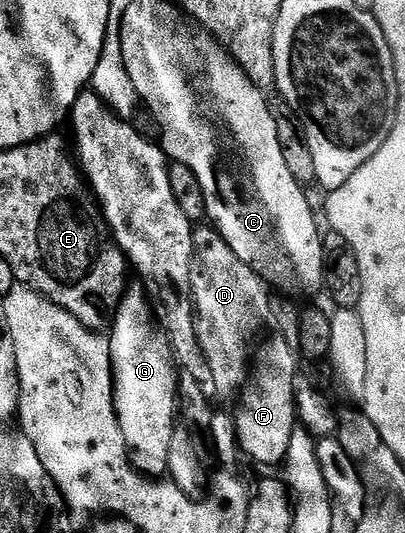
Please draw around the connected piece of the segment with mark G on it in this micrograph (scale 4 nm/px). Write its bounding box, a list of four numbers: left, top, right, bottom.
[110,286,177,477]

